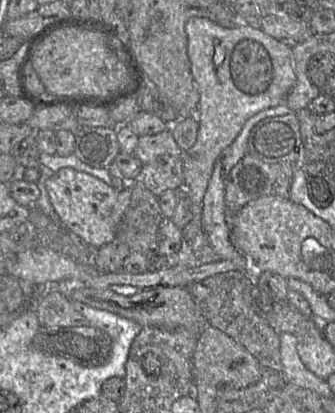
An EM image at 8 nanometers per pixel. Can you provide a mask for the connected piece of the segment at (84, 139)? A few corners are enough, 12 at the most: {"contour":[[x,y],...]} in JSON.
{"contour":[[85,127],[74,154],[108,169],[120,152],[117,129]]}

